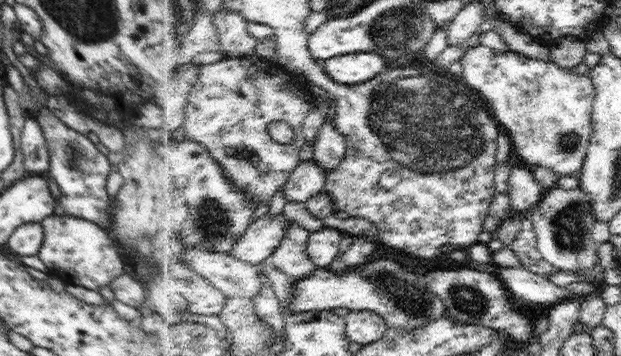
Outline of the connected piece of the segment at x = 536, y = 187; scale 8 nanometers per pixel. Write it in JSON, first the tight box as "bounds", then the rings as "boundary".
{"bounds":[508,163,547,218],"boundary":[[[526,163],[511,169],[508,191],[512,196],[513,215],[527,218],[526,212],[531,212],[547,194],[547,189],[538,181],[534,171],[535,168]]]}

